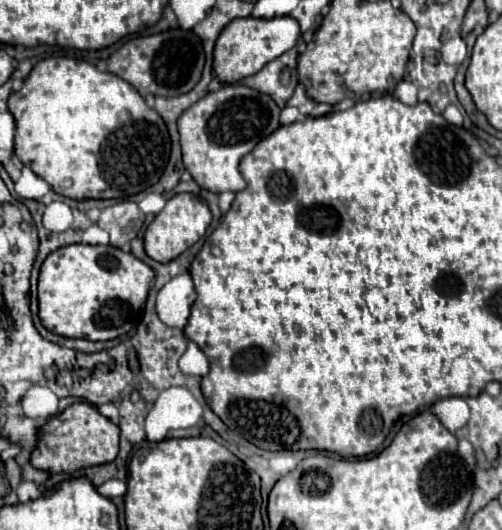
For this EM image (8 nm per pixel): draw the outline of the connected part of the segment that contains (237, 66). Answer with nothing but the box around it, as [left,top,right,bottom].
[213,16,301,84]

